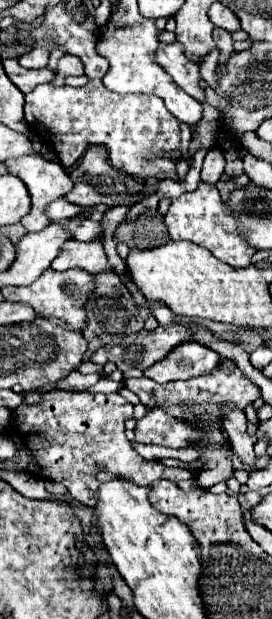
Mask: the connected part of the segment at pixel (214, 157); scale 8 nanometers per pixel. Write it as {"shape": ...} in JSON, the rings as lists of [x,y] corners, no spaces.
{"shape":[[[210,149],[203,161],[201,181],[215,185],[221,179],[223,169],[225,169],[225,159],[221,149]]]}

